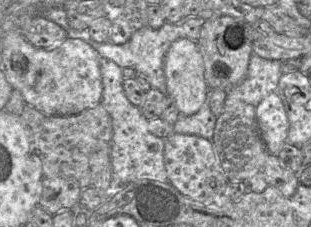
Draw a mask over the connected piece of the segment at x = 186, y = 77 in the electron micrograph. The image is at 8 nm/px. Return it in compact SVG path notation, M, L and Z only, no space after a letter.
M184 37L173 42L165 56L164 71L166 95L175 100L180 116L196 114L209 91L197 41Z

